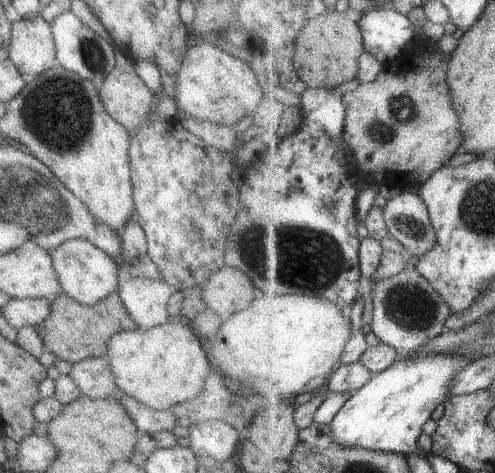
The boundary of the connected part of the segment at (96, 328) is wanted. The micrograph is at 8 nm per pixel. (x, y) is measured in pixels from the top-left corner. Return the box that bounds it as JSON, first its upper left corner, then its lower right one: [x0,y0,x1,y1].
[34,292,135,363]

